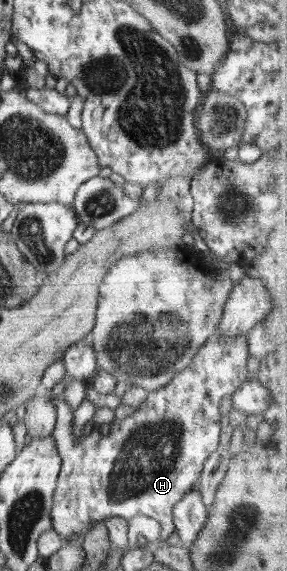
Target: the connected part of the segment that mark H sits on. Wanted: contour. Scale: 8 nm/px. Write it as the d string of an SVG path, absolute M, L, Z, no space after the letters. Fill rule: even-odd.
M216 329L193 356L189 367L175 375L161 389L149 391L145 401L131 416L93 428L89 435L80 439L80 443L74 438L74 409L63 396L52 397L52 402L56 407L53 436L62 457L62 466L50 514L52 528L60 535L62 541L67 543L74 533L84 535L92 523L96 521L104 523L106 519L114 515L120 515L127 520L136 515L153 517L161 525L160 539L167 540L176 530L173 517L175 504L197 486L204 463L219 448L219 435L221 435L219 402L250 378L252 367L247 335L227 338Z

